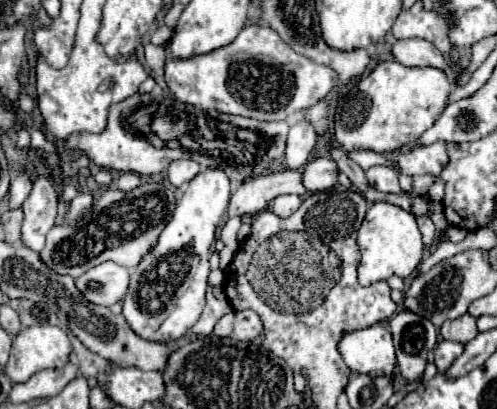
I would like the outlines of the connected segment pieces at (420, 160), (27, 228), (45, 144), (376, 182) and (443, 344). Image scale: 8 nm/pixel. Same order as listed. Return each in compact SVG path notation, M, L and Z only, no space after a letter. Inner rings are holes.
M438 140L434 144L414 146L408 152L392 150L386 154L386 158L396 164L400 174L406 174L406 176L416 176L416 174L436 176L448 164L446 144L442 144L442 140Z
M38 176L32 184L30 196L22 204L24 210L22 242L30 250L34 252L42 250L46 234L54 226L56 208L58 208L58 194L54 190L50 176Z
M24 126L24 128L28 130L28 134L30 134L30 144L32 144L34 148L44 150L44 152L50 152L50 154L58 152L58 148L56 148L52 142L48 142L48 140L44 138L44 134L42 134L38 128L32 128L32 126Z
M372 166L366 170L366 178L368 178L370 186L374 186L380 192L386 192L386 194L402 192L402 188L398 184L398 174L390 166Z
M440 340L438 346L434 348L434 364L436 364L436 368L440 372L444 372L462 352L464 352L464 344L450 342L450 340Z

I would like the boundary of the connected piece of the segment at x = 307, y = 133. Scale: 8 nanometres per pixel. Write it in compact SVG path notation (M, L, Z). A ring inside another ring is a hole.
M304 118L300 122L296 122L286 138L286 164L290 168L302 168L308 158L310 152L316 146L316 130L310 122L306 122Z

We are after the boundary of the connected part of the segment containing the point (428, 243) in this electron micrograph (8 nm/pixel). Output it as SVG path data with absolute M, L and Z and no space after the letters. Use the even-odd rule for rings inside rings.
M420 216L418 218L418 228L420 228L422 236L424 236L424 246L432 248L434 240L436 240L436 226L434 226L434 222L430 218L426 218L426 216Z

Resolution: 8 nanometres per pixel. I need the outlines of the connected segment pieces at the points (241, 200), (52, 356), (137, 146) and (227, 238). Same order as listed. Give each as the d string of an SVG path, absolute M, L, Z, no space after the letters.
M284 170L276 174L260 174L244 180L230 198L228 216L244 216L244 214L258 214L266 210L270 200L280 194L298 194L306 196L306 188L302 188L302 172L298 170Z
M58 326L24 328L14 336L6 374L12 382L26 382L38 370L66 364L70 350L70 340Z
M132 94L130 98L112 104L108 110L108 126L104 132L100 134L88 134L88 132L78 132L72 134L64 140L60 140L60 148L68 150L68 152L84 152L96 166L100 168L108 168L108 170L118 170L118 172L136 172L136 174L156 174L168 168L168 164L174 158L182 158L182 150L170 150L170 148L154 148L144 136L132 134L128 130L122 128L120 118L128 116L132 110L136 110L136 94Z
M228 218L228 222L220 228L220 240L224 242L224 250L220 252L220 270L226 270L232 262L232 256L236 252L238 242L238 230L240 230L242 218Z

